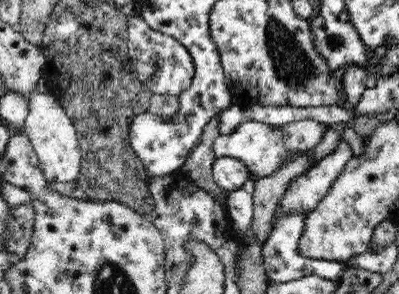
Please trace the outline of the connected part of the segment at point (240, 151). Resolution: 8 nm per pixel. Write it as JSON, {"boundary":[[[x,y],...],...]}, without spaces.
{"boundary":[[[313,119],[294,121],[285,125],[269,125],[263,122],[245,122],[229,133],[215,139],[213,149],[216,157],[233,157],[240,159],[249,172],[253,172],[256,180],[273,175],[281,164],[298,155],[307,154],[318,145],[327,125]]]}

